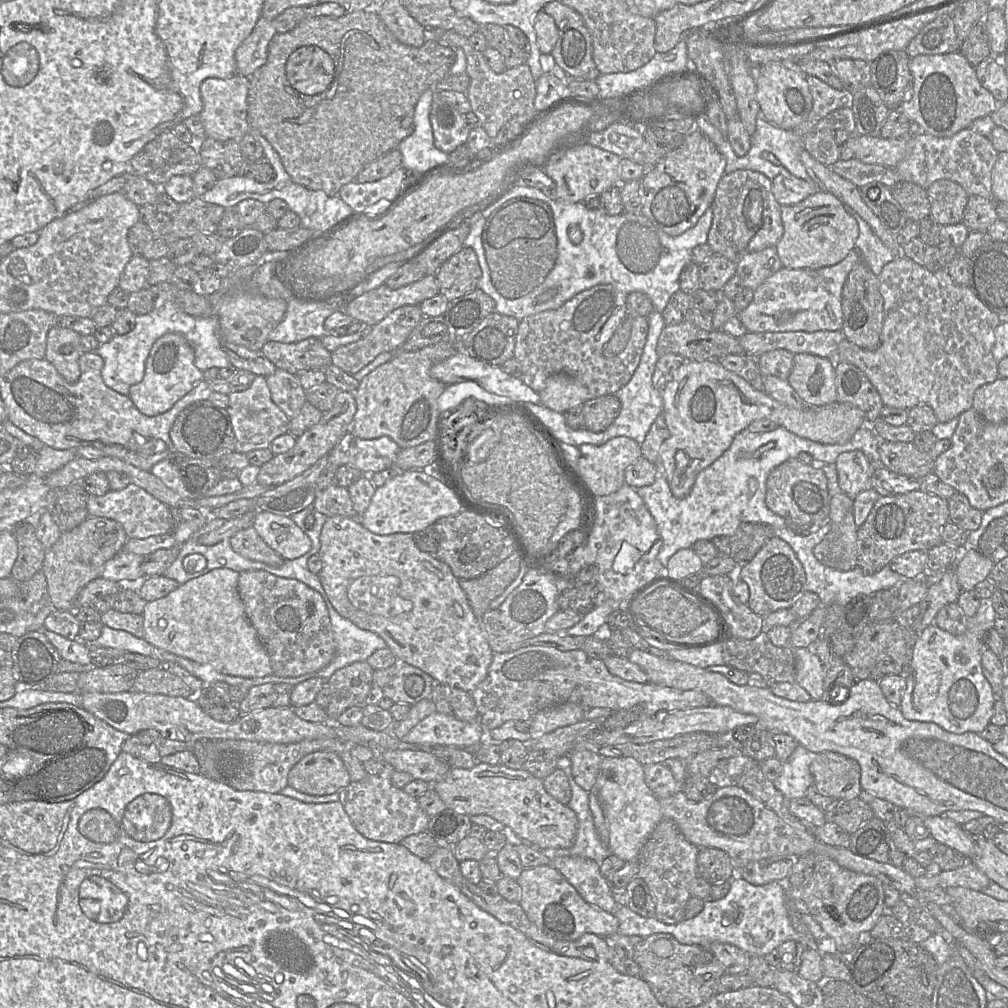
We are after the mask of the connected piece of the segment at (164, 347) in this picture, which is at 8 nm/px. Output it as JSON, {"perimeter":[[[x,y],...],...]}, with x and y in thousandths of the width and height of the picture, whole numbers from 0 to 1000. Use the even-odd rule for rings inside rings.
{"perimeter":[[[166,330],[156,336],[145,357],[142,377],[130,383],[127,392],[138,409],[145,413],[162,411],[199,379],[201,369],[193,363],[192,356],[192,347],[182,332]]]}

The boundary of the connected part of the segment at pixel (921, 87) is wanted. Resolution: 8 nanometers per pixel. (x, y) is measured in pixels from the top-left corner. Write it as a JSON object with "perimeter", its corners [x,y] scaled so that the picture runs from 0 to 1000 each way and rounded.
{"perimeter":[[[952,51],[928,55],[910,55],[903,59],[902,68],[906,75],[905,96],[889,108],[895,110],[905,121],[915,125],[924,134],[943,136],[952,129],[961,127],[966,119],[981,115],[989,108],[989,99],[982,90],[972,83],[967,67]]]}

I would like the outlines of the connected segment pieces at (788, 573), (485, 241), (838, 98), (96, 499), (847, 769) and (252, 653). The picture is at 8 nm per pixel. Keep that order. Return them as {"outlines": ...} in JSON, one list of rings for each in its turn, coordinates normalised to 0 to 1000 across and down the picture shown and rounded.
{"outlines":[[[[771,532],[763,535],[745,557],[734,562],[729,571],[741,578],[744,587],[741,600],[755,612],[773,604],[784,603],[796,589],[799,578],[795,558],[784,541]]],[[[505,195],[481,213],[477,236],[487,279],[504,297],[518,295],[538,282],[552,261],[553,233],[547,205],[534,197]]],[[[800,74],[807,97],[806,108],[797,121],[795,121],[788,131],[798,136],[806,127],[818,115],[832,107],[844,107],[846,104],[846,94],[839,88],[828,88],[809,75]]],[[[131,478],[120,486],[108,486],[101,492],[88,491],[86,507],[88,512],[103,513],[117,518],[123,524],[127,534],[142,535],[173,527],[169,504]]],[[[829,746],[811,747],[803,765],[812,784],[829,794],[843,794],[853,790],[854,763],[852,757]]],[[[218,563],[180,579],[164,592],[145,598],[141,611],[143,634],[152,641],[198,659],[207,659],[215,666],[242,673],[258,673],[271,668],[266,648],[248,618],[237,591],[237,568]]]]}

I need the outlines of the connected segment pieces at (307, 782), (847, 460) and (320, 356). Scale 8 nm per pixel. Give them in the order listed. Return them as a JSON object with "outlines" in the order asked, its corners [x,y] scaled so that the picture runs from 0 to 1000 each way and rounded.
{"outlines":[[[[313,745],[300,751],[286,767],[286,779],[297,786],[320,790],[348,776],[339,753],[331,746]]],[[[853,446],[833,450],[829,456],[831,481],[847,496],[854,488],[864,485],[865,459]]],[[[312,334],[291,340],[266,338],[259,349],[276,366],[292,372],[303,367],[320,367],[329,361],[328,349]]]]}

